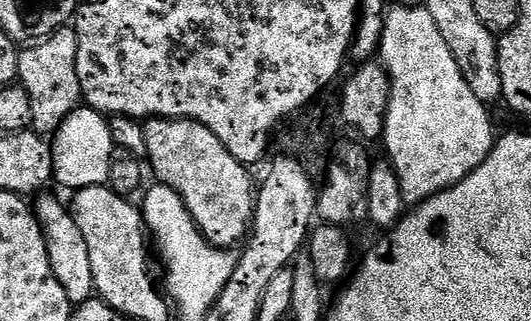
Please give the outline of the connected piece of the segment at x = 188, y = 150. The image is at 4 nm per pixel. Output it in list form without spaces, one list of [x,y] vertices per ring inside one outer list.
[[[150,118],[144,123],[145,140],[147,146],[146,159],[148,169],[151,171],[160,185],[171,188],[183,200],[183,204],[187,208],[187,212],[192,216],[193,223],[196,224],[197,229],[200,230],[201,235],[204,236],[209,245],[218,248],[233,248],[238,245],[250,233],[253,224],[253,204],[255,201],[255,178],[251,175],[250,167],[244,166],[239,160],[235,160],[235,156],[231,156],[231,152],[227,152],[227,148],[223,148],[223,144],[219,140],[219,136],[215,136],[215,132],[211,132],[211,128],[207,128],[203,124],[199,124],[190,118]]]

